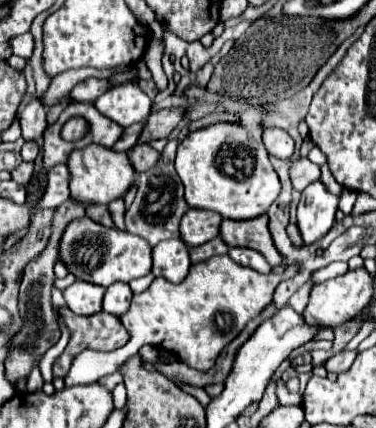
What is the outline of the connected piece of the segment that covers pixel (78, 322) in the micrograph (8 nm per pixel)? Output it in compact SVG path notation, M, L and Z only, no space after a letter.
M64 308L60 310L60 316L68 324L72 338L66 350L54 362L54 368L52 368L54 376L64 378L68 374L66 370L70 368L70 362L74 360L74 356L86 348L100 350L100 352L112 352L116 348L122 348L128 342L126 328L122 326L120 318L112 314L98 312L92 316L78 316L70 312L68 308Z

